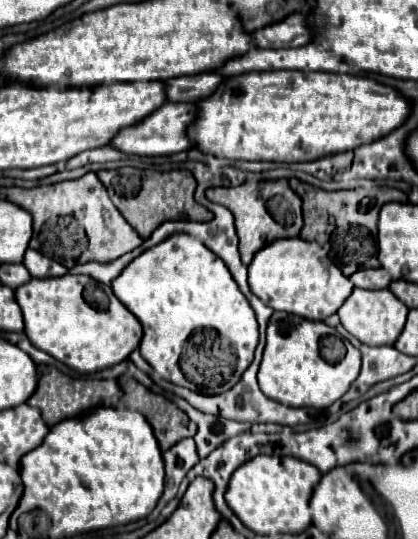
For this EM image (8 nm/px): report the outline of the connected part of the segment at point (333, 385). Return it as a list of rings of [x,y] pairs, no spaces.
[[[273,312],[267,326],[267,344],[257,374],[267,398],[293,408],[329,408],[357,378],[359,350],[325,322],[303,320],[295,314]]]

